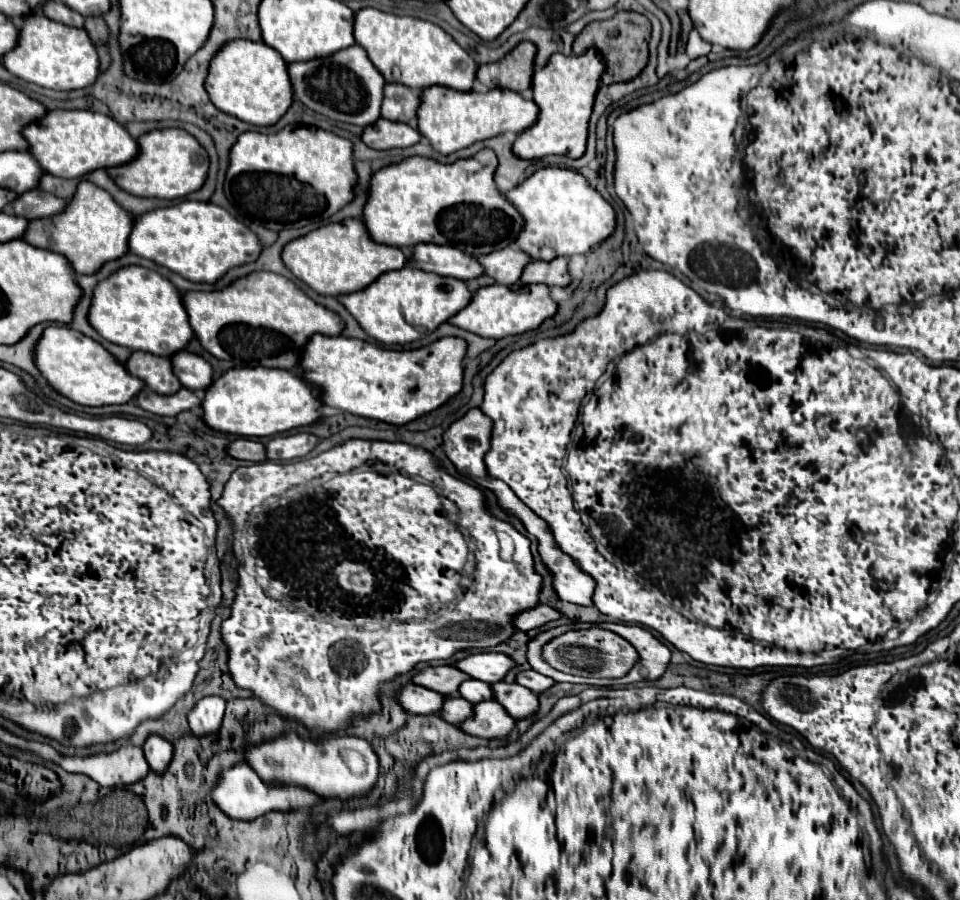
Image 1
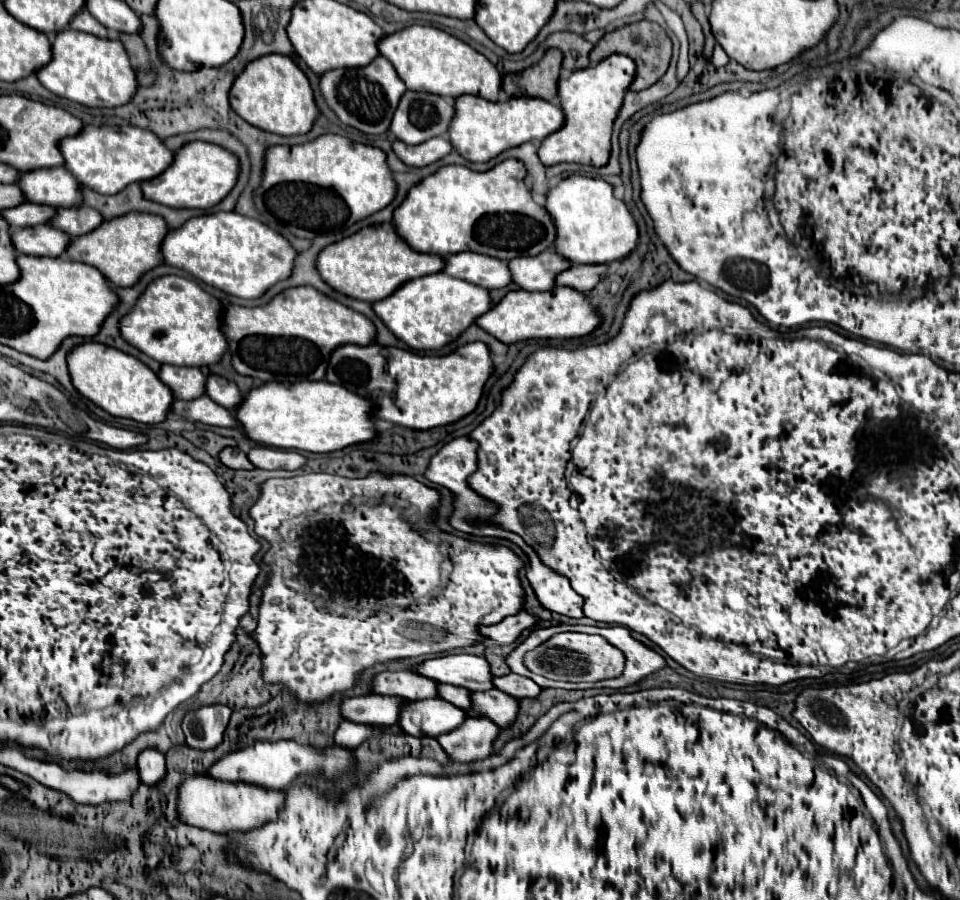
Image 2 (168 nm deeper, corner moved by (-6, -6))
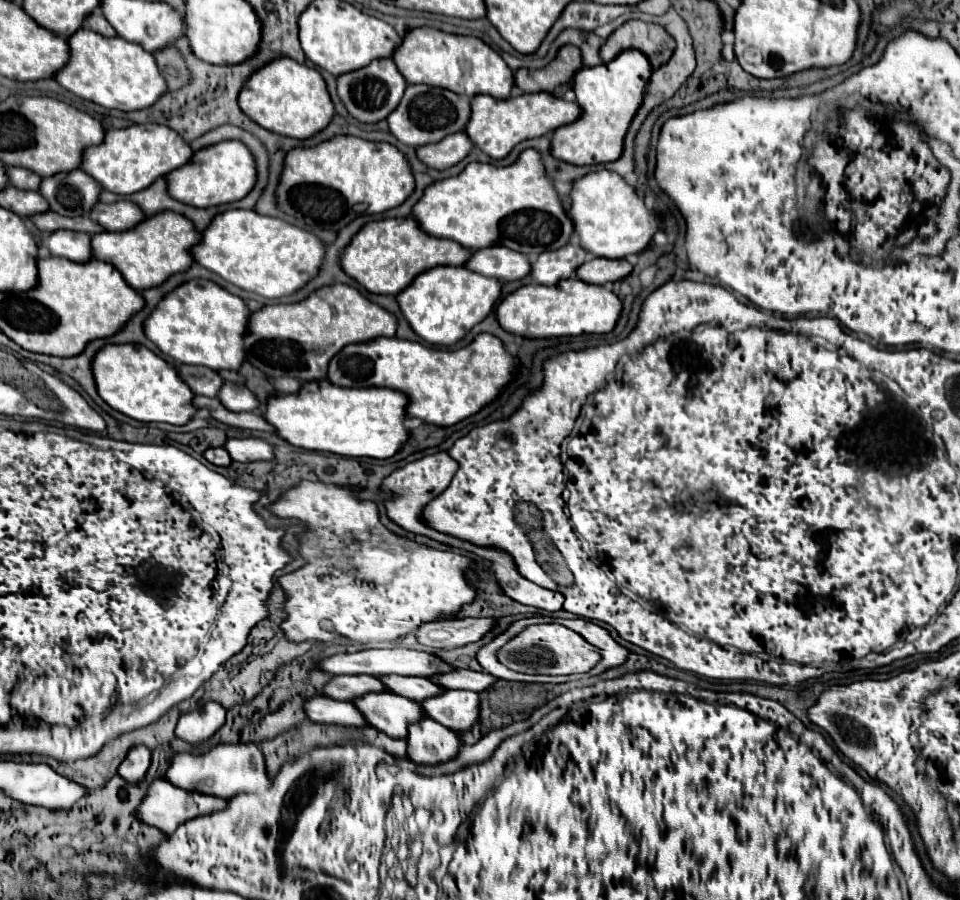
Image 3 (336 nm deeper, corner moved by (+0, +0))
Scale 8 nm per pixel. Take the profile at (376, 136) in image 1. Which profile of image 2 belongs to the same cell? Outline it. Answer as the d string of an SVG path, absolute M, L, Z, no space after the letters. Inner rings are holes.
M434 137L428 139L420 145L404 145L402 141L392 139L392 151L410 167L424 167L430 165L438 159L442 159L444 155L448 155L452 151L452 145L448 139L444 137Z

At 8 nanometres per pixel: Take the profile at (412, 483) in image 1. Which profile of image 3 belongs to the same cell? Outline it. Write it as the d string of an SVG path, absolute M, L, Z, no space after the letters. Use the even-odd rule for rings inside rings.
M302 481L298 487L286 491L280 497L280 501L268 507L276 515L302 519L306 521L308 527L299 545L299 554L306 564L302 567L302 571L280 577L280 585L288 595L286 601L288 619L282 621L282 629L286 639L294 643L308 641L308 639L316 639L322 643L396 641L398 637L414 633L422 623L436 621L440 617L460 611L464 603L470 603L476 597L476 591L464 581L462 571L470 563L466 557L408 543L408 539L390 533L388 529L382 527L378 519L378 507L372 501L360 501L356 495L358 495L356 487L338 487L338 485ZM360 531L374 531L374 535L378 535L380 541L386 545L388 553L380 554L380 547L370 548L370 550L368 548L368 551L362 552L360 548L348 544L352 539L359 539ZM393 578L398 579L398 591L378 591L378 585L386 585Z

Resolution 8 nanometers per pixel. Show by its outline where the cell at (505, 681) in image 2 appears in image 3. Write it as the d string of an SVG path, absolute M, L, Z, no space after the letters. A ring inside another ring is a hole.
M454 669L442 675L430 675L428 677L432 683L438 683L442 689L462 689L462 691L484 691L490 687L496 677L488 673L476 673L470 669Z

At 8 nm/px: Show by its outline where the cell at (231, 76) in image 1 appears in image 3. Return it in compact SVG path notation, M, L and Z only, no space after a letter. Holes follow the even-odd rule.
M290 57L274 59L256 71L242 87L238 103L240 109L260 127L296 139L310 139L314 133L326 129L336 113L324 77L314 67Z

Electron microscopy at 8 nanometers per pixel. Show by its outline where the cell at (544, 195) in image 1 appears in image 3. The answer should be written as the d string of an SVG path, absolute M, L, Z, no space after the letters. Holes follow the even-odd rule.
M598 171L578 179L570 199L572 207L568 209L568 215L576 225L582 247L596 257L622 259L630 253L642 253L650 245L654 233L662 229L662 217L648 211L644 207L644 199L638 197L634 187L614 171Z

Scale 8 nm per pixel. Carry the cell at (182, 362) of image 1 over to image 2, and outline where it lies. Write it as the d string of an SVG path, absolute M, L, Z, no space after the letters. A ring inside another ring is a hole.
M214 373L208 375L208 393L206 395L230 411L236 409L236 405L242 401L240 389L234 383L230 383L228 379L214 375Z

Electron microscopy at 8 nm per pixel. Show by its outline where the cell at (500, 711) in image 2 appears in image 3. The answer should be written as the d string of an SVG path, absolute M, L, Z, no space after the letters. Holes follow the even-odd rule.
M444 691L434 699L422 701L422 711L452 731L468 731L478 721L478 693Z

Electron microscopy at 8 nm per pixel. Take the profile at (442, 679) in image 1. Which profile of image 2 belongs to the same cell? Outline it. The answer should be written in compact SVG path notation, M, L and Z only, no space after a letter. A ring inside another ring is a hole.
M384 671L384 673L376 675L376 679L374 679L374 693L400 695L408 701L418 701L418 699L428 699L428 697L438 697L434 693L438 685L440 685L438 681L432 681L418 673Z

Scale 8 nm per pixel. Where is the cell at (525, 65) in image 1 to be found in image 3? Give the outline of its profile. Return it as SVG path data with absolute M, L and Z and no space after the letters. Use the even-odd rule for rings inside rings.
M566 45L560 49L556 61L540 71L534 71L534 79L544 91L562 97L568 89L572 89L572 77L578 69L582 69L582 53L574 45Z

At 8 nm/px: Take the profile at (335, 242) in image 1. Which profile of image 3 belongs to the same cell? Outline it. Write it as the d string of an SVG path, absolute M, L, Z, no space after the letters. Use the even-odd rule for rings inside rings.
M414 217L372 221L360 229L342 253L342 269L364 285L370 293L398 295L414 277L438 265L464 265L470 251L452 239L438 239L424 233Z

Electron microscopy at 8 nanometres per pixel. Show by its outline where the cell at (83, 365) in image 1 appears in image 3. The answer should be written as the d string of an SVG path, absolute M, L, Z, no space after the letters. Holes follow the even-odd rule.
M106 345L100 349L94 357L94 379L100 397L112 409L136 421L186 425L198 411L192 405L196 393L182 381L178 369L144 345Z

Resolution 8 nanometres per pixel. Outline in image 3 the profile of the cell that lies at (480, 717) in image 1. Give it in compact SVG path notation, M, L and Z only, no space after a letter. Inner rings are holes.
M422 719L422 723L412 723L406 743L408 743L406 757L412 763L422 763L422 765L446 763L454 759L456 753L462 749L458 733L442 727L432 719Z

